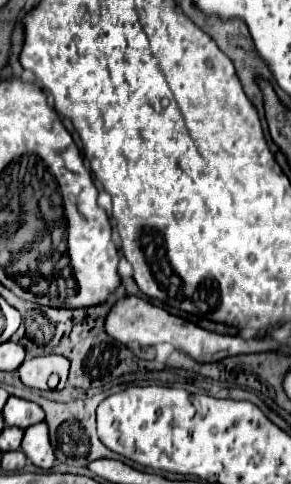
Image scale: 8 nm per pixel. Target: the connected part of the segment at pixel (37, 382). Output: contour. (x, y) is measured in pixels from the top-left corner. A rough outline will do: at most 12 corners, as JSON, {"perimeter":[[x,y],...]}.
{"perimeter":[[61,355],[25,359],[17,371],[23,385],[57,389],[67,381],[69,363]]}

